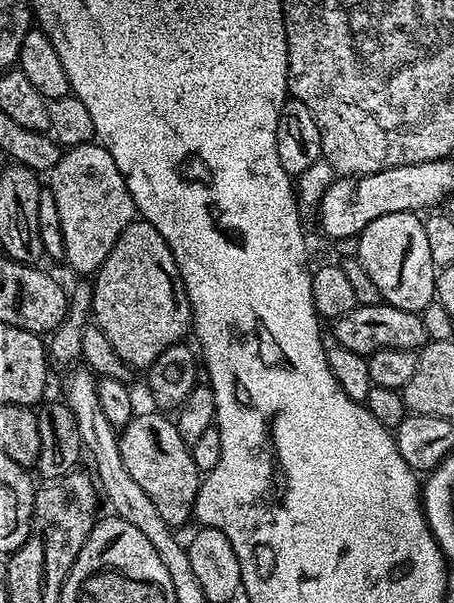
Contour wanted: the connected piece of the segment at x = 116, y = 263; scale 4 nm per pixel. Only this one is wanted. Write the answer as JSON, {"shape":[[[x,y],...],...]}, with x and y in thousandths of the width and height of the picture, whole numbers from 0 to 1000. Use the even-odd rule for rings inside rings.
{"shape":[[[297,365],[282,371],[282,378],[273,378],[273,385],[264,385],[264,398],[256,398],[256,405],[247,411],[247,418],[238,418],[238,431],[229,431],[229,438],[205,456],[207,466],[207,527],[203,521],[205,539],[216,542],[220,551],[229,551],[229,557],[238,557],[238,570],[247,570],[247,577],[256,584],[256,590],[264,590],[264,597],[278,602],[280,609],[311,607],[311,610],[330,609],[346,592],[352,590],[370,577],[399,569],[416,556],[423,547],[423,529],[419,524],[419,499],[414,498],[414,484],[405,478],[405,464],[396,458],[396,444],[388,438],[388,431],[379,425],[379,418],[370,411],[370,405],[361,398],[361,391],[352,391],[352,385],[344,385],[344,378],[333,368],[319,365]]]}

